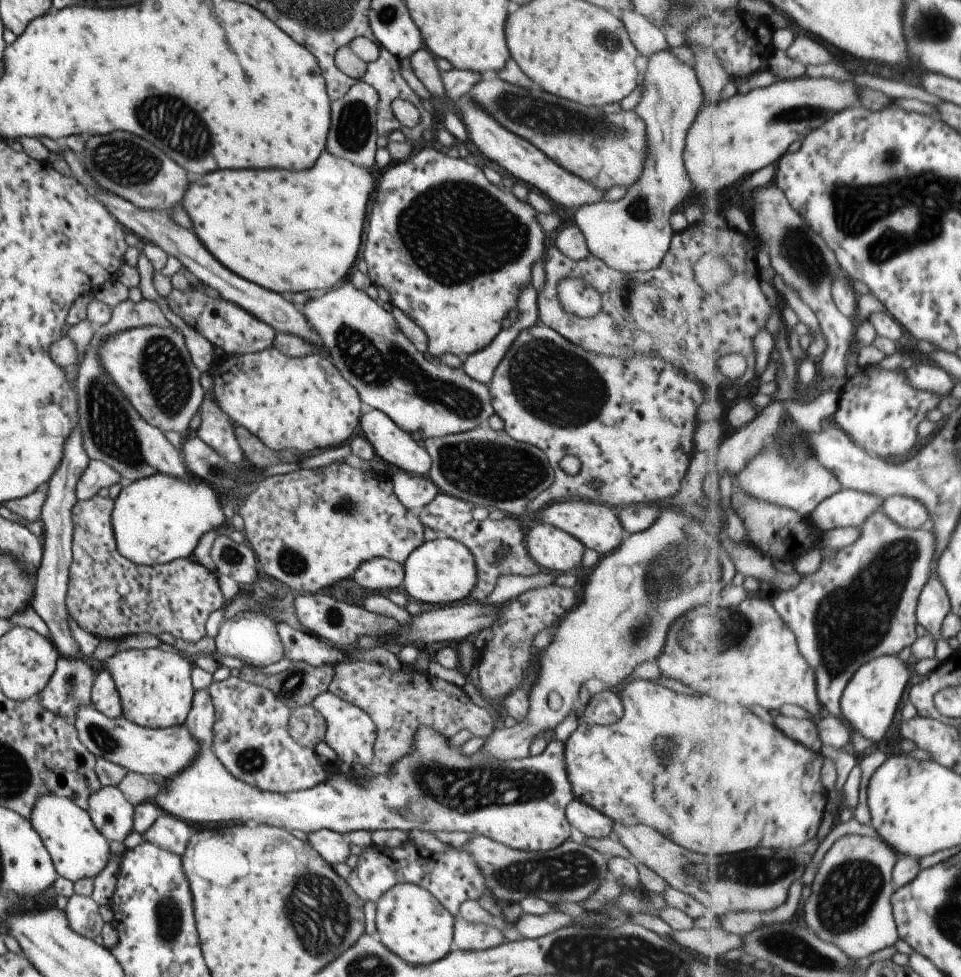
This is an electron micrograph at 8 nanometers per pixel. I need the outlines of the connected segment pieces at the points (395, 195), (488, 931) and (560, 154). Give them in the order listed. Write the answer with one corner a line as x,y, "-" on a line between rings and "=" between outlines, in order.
424,148
418,154
410,156
404,162
390,166
377,180
376,200
368,216
368,228
364,238
362,258
368,266
368,276
372,285
383,286
390,296
393,306
400,308
428,336
427,354
439,358
442,354
456,354
465,360
471,354
486,348
492,339
501,331
501,322
507,318
508,313
516,308
518,294
522,292
524,284
532,282
532,265
538,260
544,260
545,248
552,243
552,236
545,236
543,228
538,223
536,210
528,202
523,202
512,194
492,184
484,171
478,165
469,164
465,159
452,158
435,148
=
460,916
455,918
452,950
488,950
506,941
502,931
494,926
468,922
=
492,72
482,77
482,80
468,93
470,100
478,104
484,112
488,112
500,126
506,130
518,134
520,138
528,140
534,144
556,164
586,180
588,184
600,188
602,192
607,192
614,186
623,186
628,190
644,170
644,160
646,160
646,126
644,120
636,114
635,111
626,110
620,112
600,112
600,107
585,107
582,104
576,104
567,101
558,96
554,96
542,88
520,88
510,84
496,76

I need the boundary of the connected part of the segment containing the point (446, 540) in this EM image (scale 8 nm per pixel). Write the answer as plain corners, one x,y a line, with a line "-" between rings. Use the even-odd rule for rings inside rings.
439,536
436,540
424,541
403,564
405,579
402,588
409,598
424,604
444,606
450,602
460,602
471,596
476,586
476,562
474,554
462,542
450,537

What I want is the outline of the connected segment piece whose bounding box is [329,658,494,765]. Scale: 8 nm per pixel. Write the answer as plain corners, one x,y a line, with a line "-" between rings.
355,658
332,664
332,668
334,678
329,684
329,691
372,717
377,730
374,754
376,760
383,764
394,764
406,754
412,754
416,750
416,742
412,742
412,738
422,726
434,726
438,738
445,740
460,730
470,730
472,736
480,738
494,730
491,713
474,704
461,688
444,680
422,673
407,673
403,669
392,670
382,664
370,664

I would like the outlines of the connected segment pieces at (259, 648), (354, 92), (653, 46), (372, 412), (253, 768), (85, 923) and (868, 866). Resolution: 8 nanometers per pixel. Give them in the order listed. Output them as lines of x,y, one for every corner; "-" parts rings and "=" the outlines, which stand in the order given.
262,610
241,611
230,620
224,620
215,637
216,655
238,658
254,667
265,667
284,658
284,648
276,630
277,621
=
357,81
340,100
331,101
331,124
327,134
327,150
342,160
350,160
362,168
370,168
377,152
377,116
380,98
375,88
=
621,12
617,14
621,18
626,32
636,47
640,59
647,59
648,56
671,48
666,40
663,30
650,22
648,18
636,12
=
366,407
360,417
360,430
364,432
364,438
373,446
377,459
383,460
387,465
395,466
408,474
429,476
430,454
408,432
404,432
388,414
384,414
382,410
376,408
=
232,675
208,688
215,708
214,754
234,778
264,792
289,793
328,782
338,768
320,762
313,748
298,744
290,736
291,710
272,690
=
74,894
69,898
64,914
68,918
68,926
76,934
94,939
102,932
102,926
105,924
100,909
91,896
=
850,834
838,839
827,852
812,885
812,894
805,904
805,920
812,932
848,952
850,958
862,959
894,946
900,940
900,931
893,903
897,891
895,868
899,853
881,836

